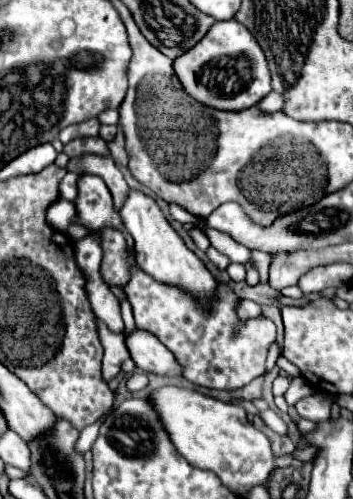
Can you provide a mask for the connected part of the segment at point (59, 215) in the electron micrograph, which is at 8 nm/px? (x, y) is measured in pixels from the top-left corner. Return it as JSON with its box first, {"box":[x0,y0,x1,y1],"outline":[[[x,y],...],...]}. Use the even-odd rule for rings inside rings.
{"box":[47,198,77,232],"outline":[[[65,198],[55,200],[55,202],[49,206],[49,210],[47,210],[47,222],[49,222],[53,228],[61,230],[61,232],[65,232],[65,230],[73,224],[75,216],[77,216],[75,204],[69,202],[69,200],[65,200]]]}

